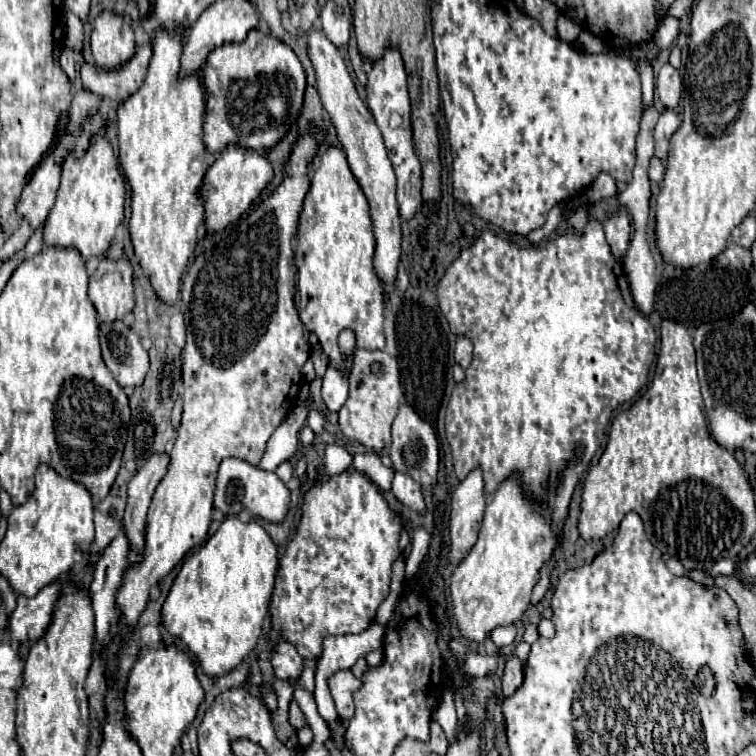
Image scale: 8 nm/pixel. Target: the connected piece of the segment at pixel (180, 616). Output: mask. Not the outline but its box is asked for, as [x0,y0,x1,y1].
[161,515,277,677]

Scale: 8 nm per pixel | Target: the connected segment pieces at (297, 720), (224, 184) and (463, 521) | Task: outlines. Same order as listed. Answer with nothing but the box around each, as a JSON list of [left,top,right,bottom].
[[289,701,307,729],[201,147,273,233],[447,469,485,565]]

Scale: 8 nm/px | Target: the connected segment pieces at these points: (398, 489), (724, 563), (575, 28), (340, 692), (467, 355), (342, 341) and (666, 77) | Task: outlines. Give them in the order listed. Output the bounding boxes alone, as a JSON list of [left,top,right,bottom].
[[393,471,425,513],[707,559,736,577],[557,15,581,43],[329,669,361,721],[455,337,473,369],[337,329,355,359],[657,63,681,109]]

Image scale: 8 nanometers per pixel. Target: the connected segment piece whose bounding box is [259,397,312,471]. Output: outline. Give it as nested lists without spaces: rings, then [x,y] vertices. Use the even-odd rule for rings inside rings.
[[[311,397],[299,399],[297,405],[289,411],[283,423],[275,429],[273,437],[267,443],[265,455],[259,463],[261,469],[275,471],[283,461],[289,461],[295,457],[297,443],[299,443],[299,432],[305,425],[311,405]]]

